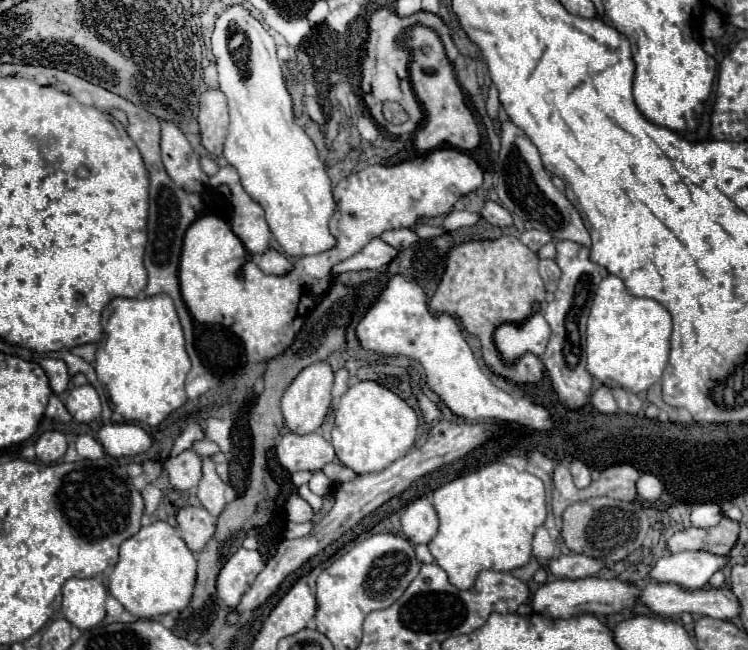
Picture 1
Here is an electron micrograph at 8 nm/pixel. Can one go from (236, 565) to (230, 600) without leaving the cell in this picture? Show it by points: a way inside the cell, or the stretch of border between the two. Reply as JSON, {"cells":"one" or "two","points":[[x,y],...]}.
{"cells":"one","points":[[226,583]]}

